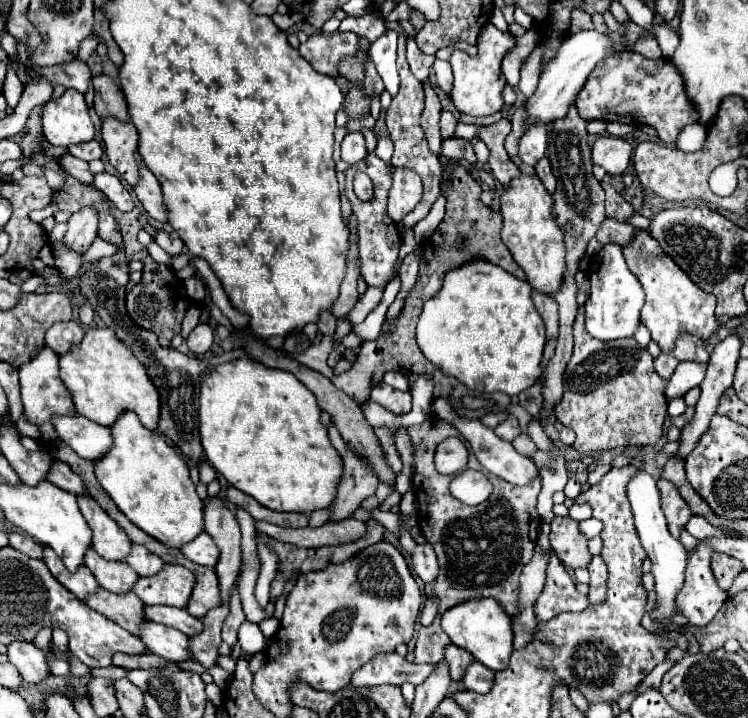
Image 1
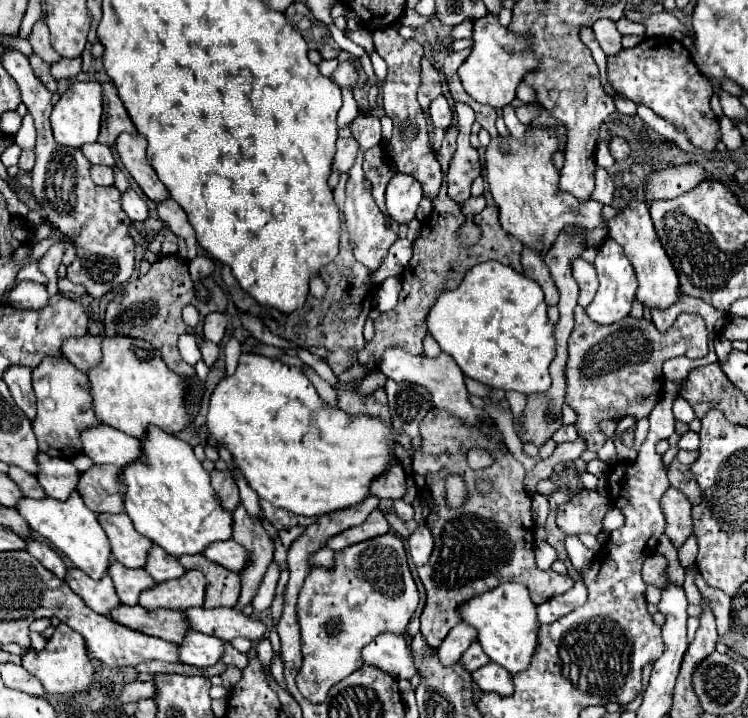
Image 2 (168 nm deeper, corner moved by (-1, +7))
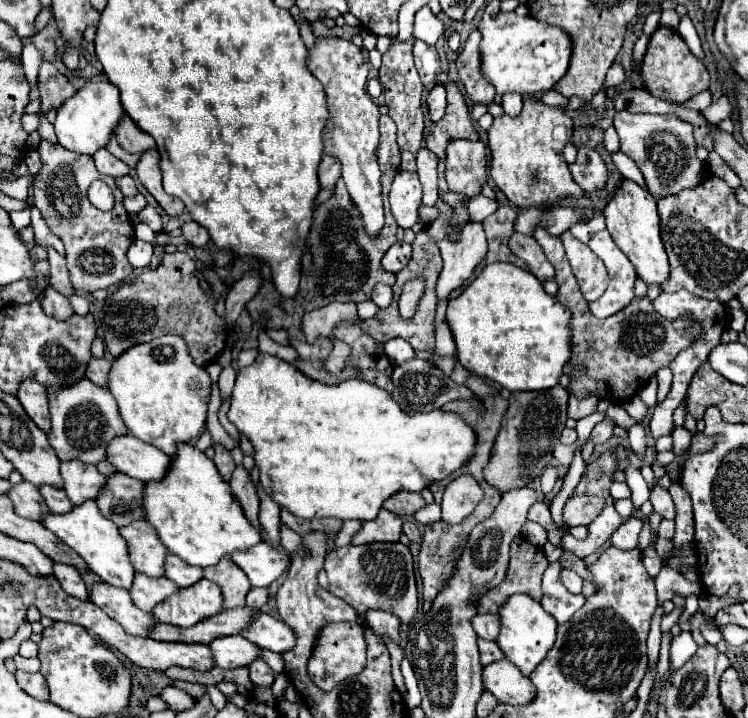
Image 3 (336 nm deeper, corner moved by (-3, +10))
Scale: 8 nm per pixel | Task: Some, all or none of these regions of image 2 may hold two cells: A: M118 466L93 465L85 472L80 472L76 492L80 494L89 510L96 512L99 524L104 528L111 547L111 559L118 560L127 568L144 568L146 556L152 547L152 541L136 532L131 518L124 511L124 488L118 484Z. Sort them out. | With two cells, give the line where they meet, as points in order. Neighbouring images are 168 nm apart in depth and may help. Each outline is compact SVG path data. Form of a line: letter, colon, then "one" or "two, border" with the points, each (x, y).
A: two, border (123, 511), (109, 513), (96, 513)

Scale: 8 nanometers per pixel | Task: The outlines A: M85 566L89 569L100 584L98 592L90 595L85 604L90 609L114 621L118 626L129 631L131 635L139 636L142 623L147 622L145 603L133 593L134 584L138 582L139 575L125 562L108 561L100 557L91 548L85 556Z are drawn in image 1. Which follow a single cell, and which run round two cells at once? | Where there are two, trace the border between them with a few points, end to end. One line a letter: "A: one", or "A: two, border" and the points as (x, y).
A: two, border (101, 588), (104, 587), (112, 593), (132, 591)

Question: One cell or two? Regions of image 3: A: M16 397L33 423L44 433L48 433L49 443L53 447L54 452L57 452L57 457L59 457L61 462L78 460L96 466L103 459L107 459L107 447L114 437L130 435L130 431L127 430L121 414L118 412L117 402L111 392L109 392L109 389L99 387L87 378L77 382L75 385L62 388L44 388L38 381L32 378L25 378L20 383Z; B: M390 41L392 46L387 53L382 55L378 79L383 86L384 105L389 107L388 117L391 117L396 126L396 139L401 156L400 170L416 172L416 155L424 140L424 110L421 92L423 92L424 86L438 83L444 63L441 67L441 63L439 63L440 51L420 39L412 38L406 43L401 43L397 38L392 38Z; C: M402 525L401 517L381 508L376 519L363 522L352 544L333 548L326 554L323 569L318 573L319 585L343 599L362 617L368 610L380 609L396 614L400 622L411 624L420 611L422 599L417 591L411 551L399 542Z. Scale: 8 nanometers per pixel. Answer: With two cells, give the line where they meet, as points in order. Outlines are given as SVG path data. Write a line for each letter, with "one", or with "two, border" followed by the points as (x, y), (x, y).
A: two, border (47, 388), (47, 403), (51, 425), (48, 433)
B: two, border (414, 38), (411, 43), (411, 53), (414, 66), (423, 86)
C: two, border (398, 542), (376, 541), (359, 545), (351, 544)

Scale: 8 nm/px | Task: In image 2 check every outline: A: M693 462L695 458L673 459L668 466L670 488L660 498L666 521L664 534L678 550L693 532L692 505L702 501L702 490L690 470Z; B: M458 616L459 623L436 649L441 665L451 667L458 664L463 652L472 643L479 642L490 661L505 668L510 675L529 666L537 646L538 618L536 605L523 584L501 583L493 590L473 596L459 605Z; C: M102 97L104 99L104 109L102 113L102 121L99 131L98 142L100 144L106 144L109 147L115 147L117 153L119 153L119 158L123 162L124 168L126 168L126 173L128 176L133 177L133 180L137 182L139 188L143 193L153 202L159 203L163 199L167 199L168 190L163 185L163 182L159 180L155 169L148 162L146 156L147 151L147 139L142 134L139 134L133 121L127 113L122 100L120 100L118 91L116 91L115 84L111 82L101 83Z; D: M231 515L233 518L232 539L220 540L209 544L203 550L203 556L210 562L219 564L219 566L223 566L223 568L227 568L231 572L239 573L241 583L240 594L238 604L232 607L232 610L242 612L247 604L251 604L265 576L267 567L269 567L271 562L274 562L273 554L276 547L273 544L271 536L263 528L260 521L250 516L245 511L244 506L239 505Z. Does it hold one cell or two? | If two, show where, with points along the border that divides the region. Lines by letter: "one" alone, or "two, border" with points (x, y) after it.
A: two, border (670, 487), (678, 489), (690, 501), (691, 505)
B: two, border (460, 621), (470, 624), (475, 629), (476, 641)
C: two, border (138, 133), (123, 132), (114, 141), (114, 145)
D: two, border (232, 539), (242, 546), (246, 554), (245, 565), (239, 572)

